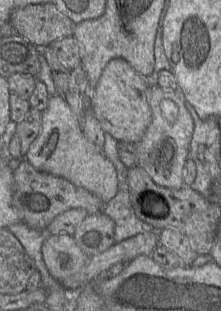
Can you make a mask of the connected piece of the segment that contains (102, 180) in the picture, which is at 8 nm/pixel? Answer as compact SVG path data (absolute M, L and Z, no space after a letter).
M60 94L49 97L47 107L42 111L42 126L39 135L30 145L26 159L36 170L62 177L76 186L96 195L104 204L110 201L118 191L117 172L113 163L84 135L77 117L73 114L65 98Z

